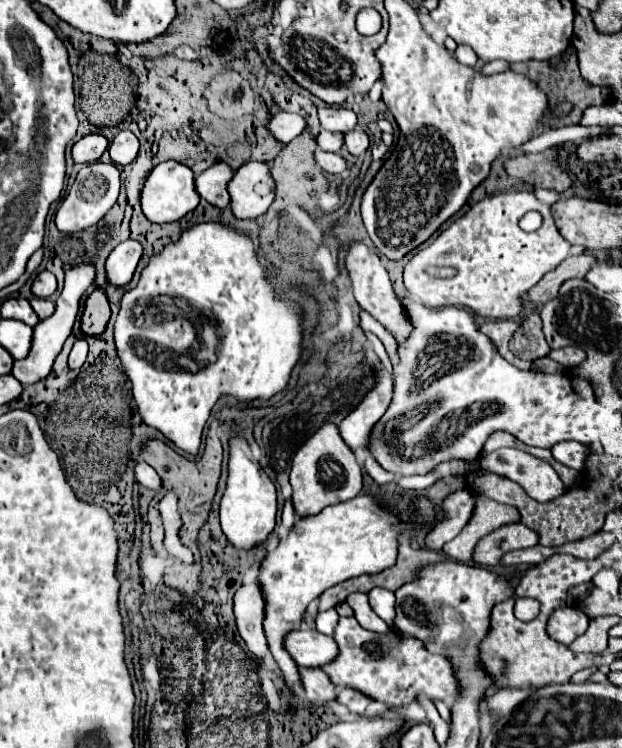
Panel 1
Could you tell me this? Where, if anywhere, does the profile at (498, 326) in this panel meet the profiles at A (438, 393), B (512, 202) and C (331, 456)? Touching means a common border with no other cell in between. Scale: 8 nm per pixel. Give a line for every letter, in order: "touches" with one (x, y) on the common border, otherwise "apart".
A: touches (499, 352)
B: touches (502, 318)
C: apart

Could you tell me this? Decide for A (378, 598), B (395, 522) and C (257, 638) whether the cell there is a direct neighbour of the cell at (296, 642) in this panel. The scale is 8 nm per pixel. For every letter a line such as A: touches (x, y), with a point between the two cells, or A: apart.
A: apart
B: touches (287, 650)
C: apart

